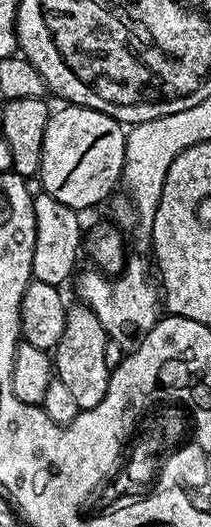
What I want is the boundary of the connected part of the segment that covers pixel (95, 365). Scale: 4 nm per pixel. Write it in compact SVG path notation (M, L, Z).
M82 304L68 305L65 316L65 332L61 334L61 340L54 348L53 365L55 377L59 378L61 384L65 384L65 389L77 399L80 410L97 408L97 404L101 404L101 399L105 397L105 388L109 388L113 366L110 361L107 363L107 346L109 347L109 339L105 328L101 328L101 320L97 320L97 316L93 316L90 308Z

